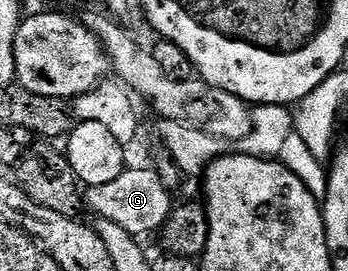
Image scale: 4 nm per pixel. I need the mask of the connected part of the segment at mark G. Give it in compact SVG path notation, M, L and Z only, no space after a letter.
M150 166L148 168L126 168L114 181L105 186L87 187L84 192L85 203L87 207L89 204L96 212L95 215L101 219L116 222L118 226L122 226L124 230L137 238L143 237L142 234L159 231L174 206L174 200L171 200L170 196L172 196L171 191L162 182L156 170Z

